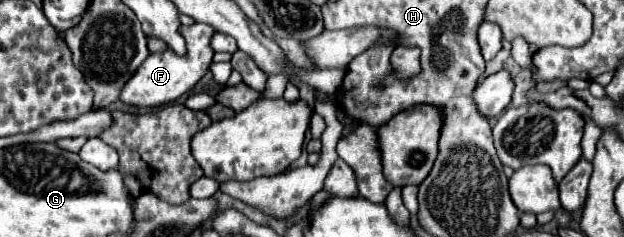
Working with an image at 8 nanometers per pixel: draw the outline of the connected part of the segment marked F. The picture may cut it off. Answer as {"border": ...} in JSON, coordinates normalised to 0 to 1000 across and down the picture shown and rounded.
{"border":[[[311,97],[308,114],[292,114],[292,148],[301,173],[301,224],[295,241],[285,241],[276,207],[266,207],[263,224],[240,232],[196,367],[192,426],[212,451],[256,451],[282,426],[288,401],[304,384],[340,266],[340,232],[343,232],[343,215],[337,207],[340,139],[343,122],[337,105]]]}

